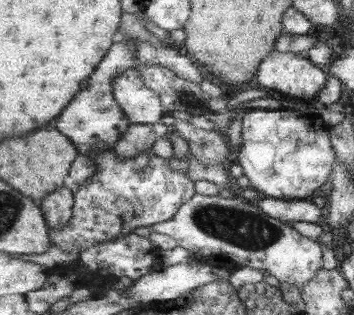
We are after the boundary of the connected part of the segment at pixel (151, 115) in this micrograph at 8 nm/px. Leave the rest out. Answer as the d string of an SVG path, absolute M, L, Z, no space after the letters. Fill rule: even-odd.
M130 67L114 79L113 94L125 110L130 124L161 123L168 114L160 95L150 89L142 73L135 67Z

